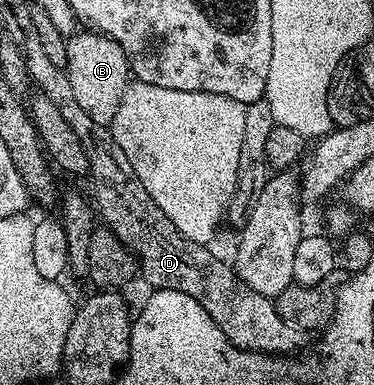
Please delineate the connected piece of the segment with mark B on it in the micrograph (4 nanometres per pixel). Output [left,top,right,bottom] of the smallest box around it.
[65,32,131,127]

